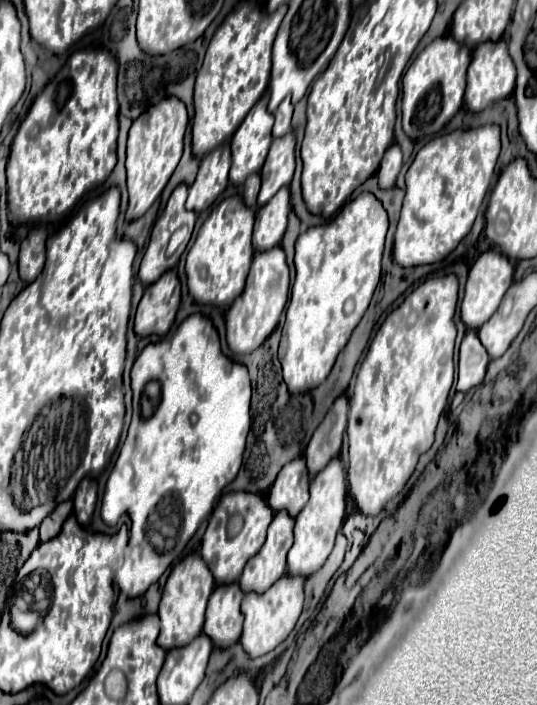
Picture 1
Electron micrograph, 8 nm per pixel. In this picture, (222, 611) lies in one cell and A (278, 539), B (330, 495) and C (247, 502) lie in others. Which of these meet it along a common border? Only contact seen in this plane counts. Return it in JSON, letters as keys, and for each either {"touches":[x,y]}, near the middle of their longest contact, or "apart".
{"A":{"touches":[241,587]},"B":"apart","C":{"touches":[227,583]}}

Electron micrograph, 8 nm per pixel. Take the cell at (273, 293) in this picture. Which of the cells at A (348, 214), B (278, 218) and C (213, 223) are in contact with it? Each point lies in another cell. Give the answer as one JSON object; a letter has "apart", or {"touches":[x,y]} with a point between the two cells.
{"A":{"touches":[289,295]},"B":{"touches":[267,249]},"C":{"touches":[244,283]}}

